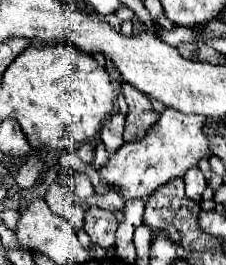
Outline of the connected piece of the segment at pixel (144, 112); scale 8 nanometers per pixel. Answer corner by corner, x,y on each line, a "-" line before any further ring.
123,84
123,94
129,108
124,127
124,141
139,140
159,120
159,114
153,110
149,98
143,92
135,90
131,84

